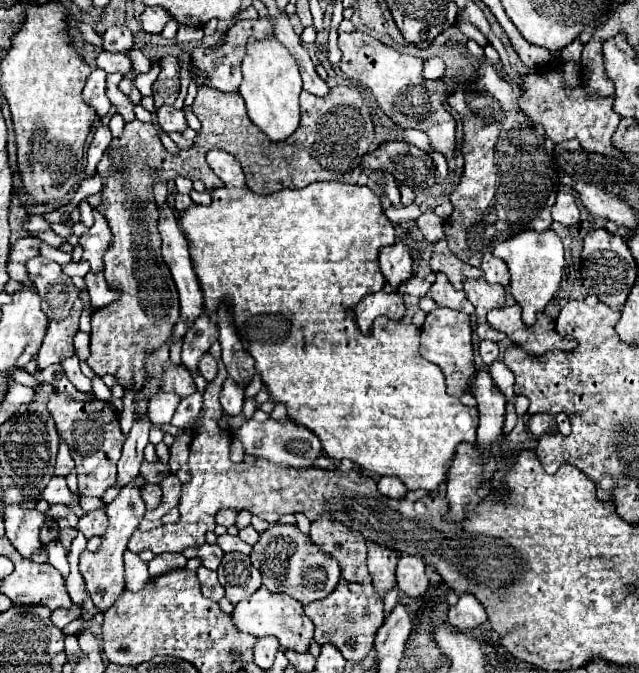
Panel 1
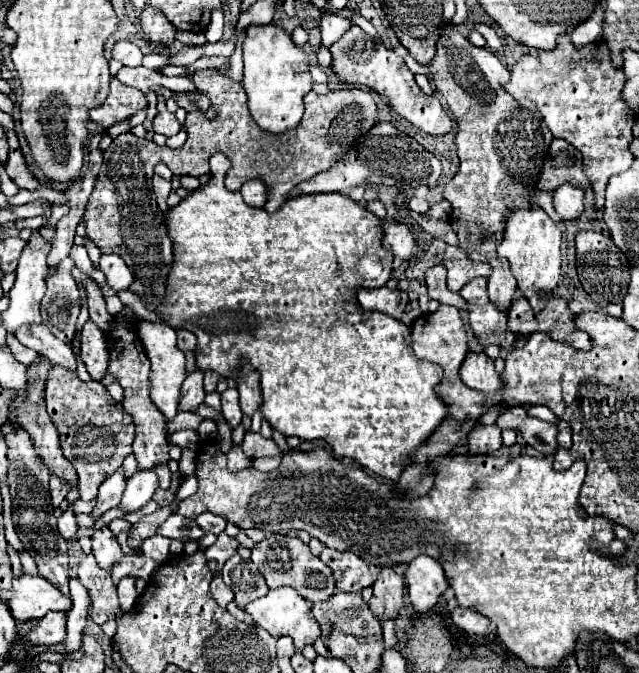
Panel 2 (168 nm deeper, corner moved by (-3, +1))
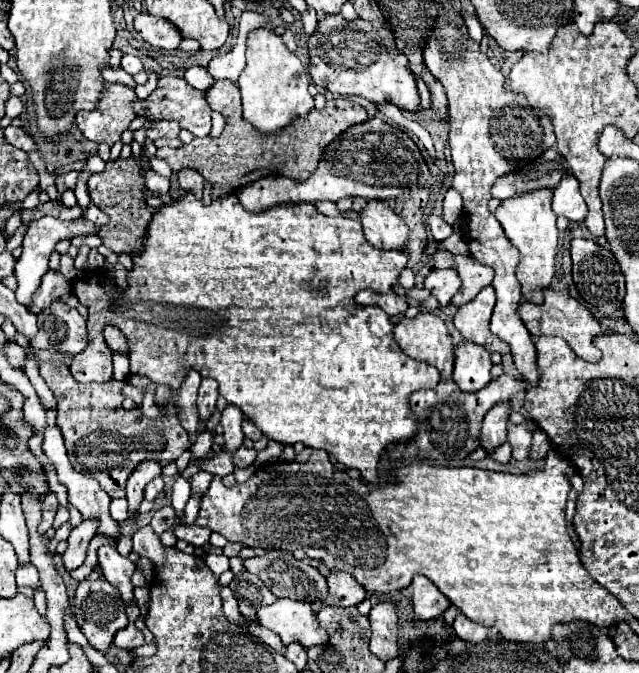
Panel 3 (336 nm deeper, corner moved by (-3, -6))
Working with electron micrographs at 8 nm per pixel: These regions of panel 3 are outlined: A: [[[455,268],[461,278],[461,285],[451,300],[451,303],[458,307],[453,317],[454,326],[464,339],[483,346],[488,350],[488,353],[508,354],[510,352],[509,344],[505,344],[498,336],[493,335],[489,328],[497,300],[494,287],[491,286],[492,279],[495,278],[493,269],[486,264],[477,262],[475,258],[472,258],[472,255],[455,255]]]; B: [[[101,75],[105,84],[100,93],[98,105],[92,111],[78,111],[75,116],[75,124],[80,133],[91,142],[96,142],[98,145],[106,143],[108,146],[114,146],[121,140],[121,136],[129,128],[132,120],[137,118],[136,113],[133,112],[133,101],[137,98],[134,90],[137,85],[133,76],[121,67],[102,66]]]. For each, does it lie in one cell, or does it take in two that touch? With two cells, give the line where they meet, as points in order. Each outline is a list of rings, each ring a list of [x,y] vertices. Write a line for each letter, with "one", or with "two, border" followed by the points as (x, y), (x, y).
A: two, border (490, 285), (486, 285), (473, 299), (458, 308)
B: two, border (105, 83), (123, 83), (134, 88)

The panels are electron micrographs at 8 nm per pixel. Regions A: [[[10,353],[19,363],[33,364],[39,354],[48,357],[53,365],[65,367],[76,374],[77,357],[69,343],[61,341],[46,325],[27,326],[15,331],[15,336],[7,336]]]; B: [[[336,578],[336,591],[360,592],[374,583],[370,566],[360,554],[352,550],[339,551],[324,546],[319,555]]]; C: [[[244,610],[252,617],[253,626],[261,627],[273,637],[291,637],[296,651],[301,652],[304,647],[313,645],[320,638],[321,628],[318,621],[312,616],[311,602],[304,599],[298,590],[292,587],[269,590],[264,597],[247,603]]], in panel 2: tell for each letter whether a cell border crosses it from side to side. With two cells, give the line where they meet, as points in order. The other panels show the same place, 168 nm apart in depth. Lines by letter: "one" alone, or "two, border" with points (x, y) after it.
A: two, border (15, 335), (25, 346), (32, 348), (38, 354)
B: one
C: one

